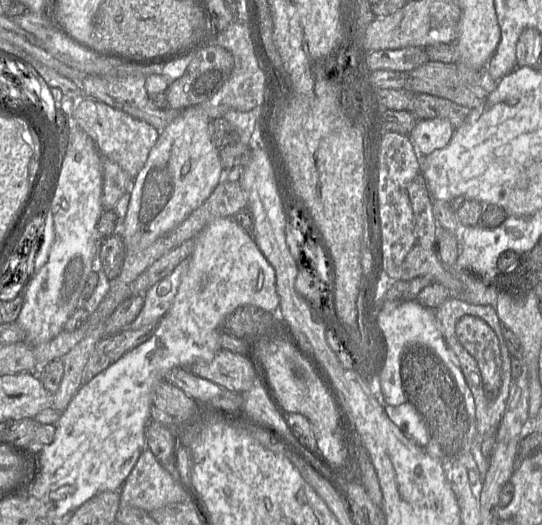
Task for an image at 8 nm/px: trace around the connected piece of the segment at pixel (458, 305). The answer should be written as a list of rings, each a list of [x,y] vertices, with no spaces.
[[[449,297],[434,313],[452,357],[460,366],[473,395],[477,432],[494,432],[502,421],[512,382],[511,358],[495,308]]]

